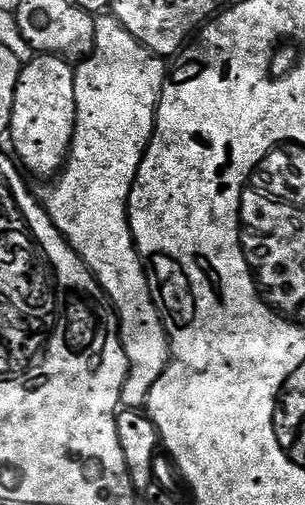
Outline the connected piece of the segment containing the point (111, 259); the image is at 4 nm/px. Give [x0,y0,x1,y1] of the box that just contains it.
[48,19,172,409]

